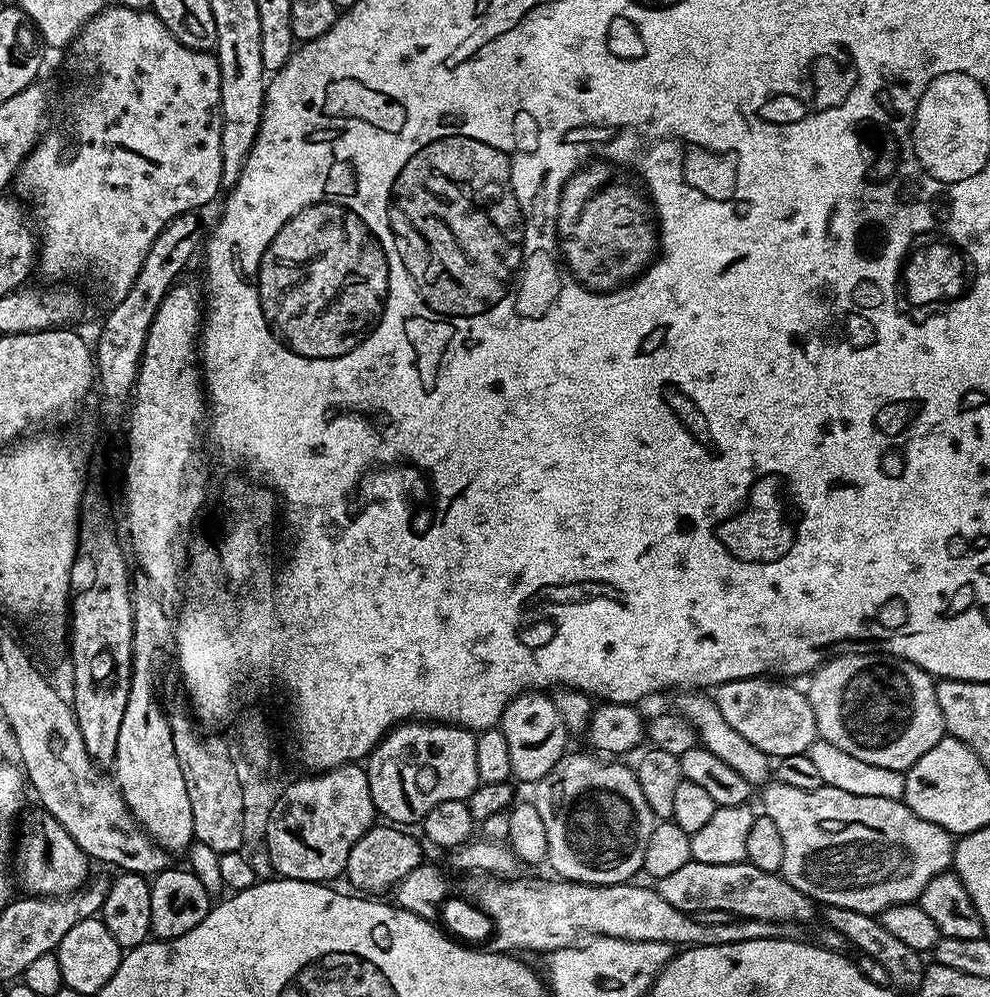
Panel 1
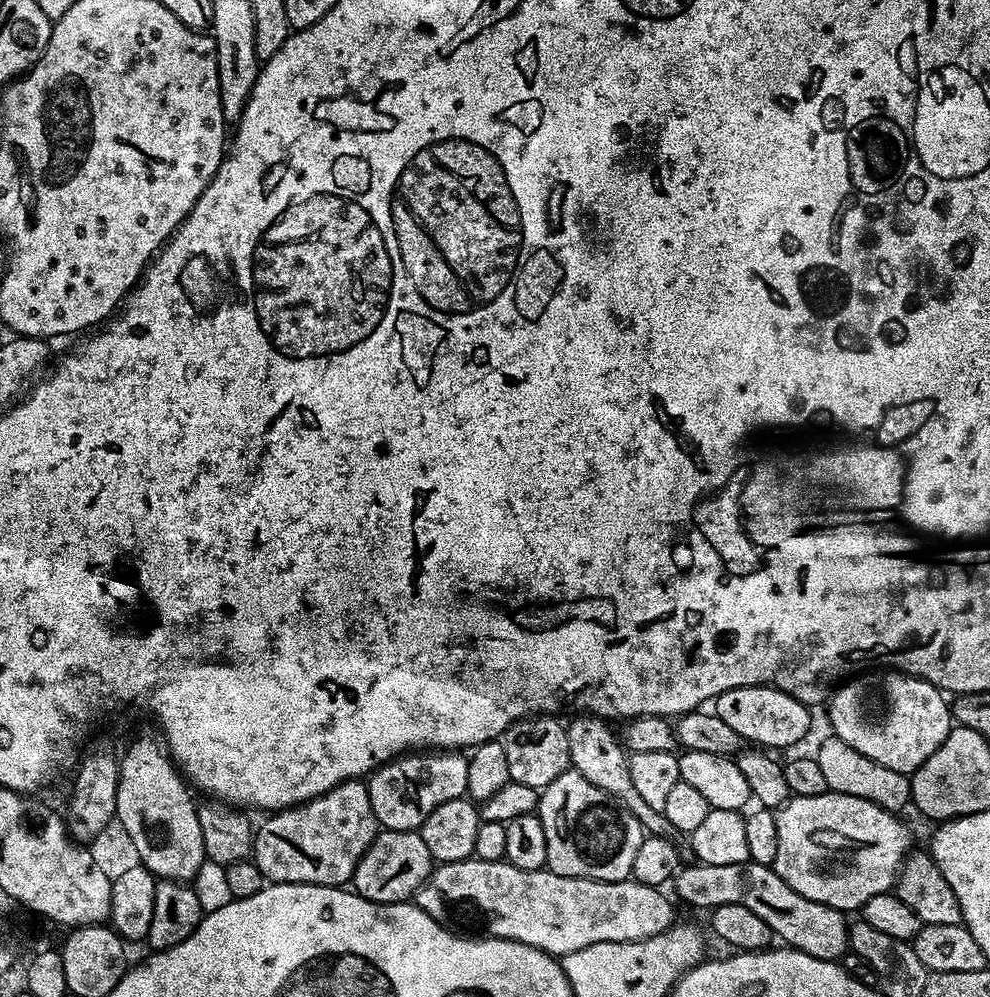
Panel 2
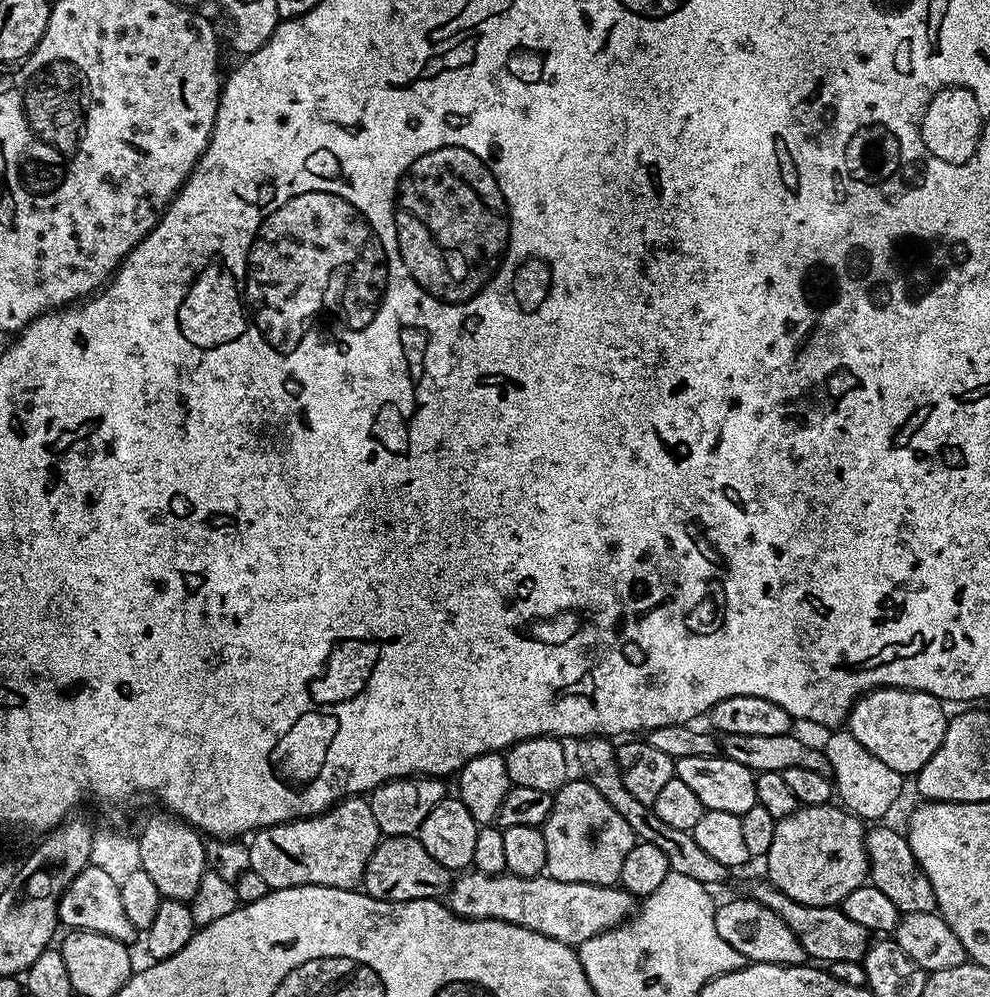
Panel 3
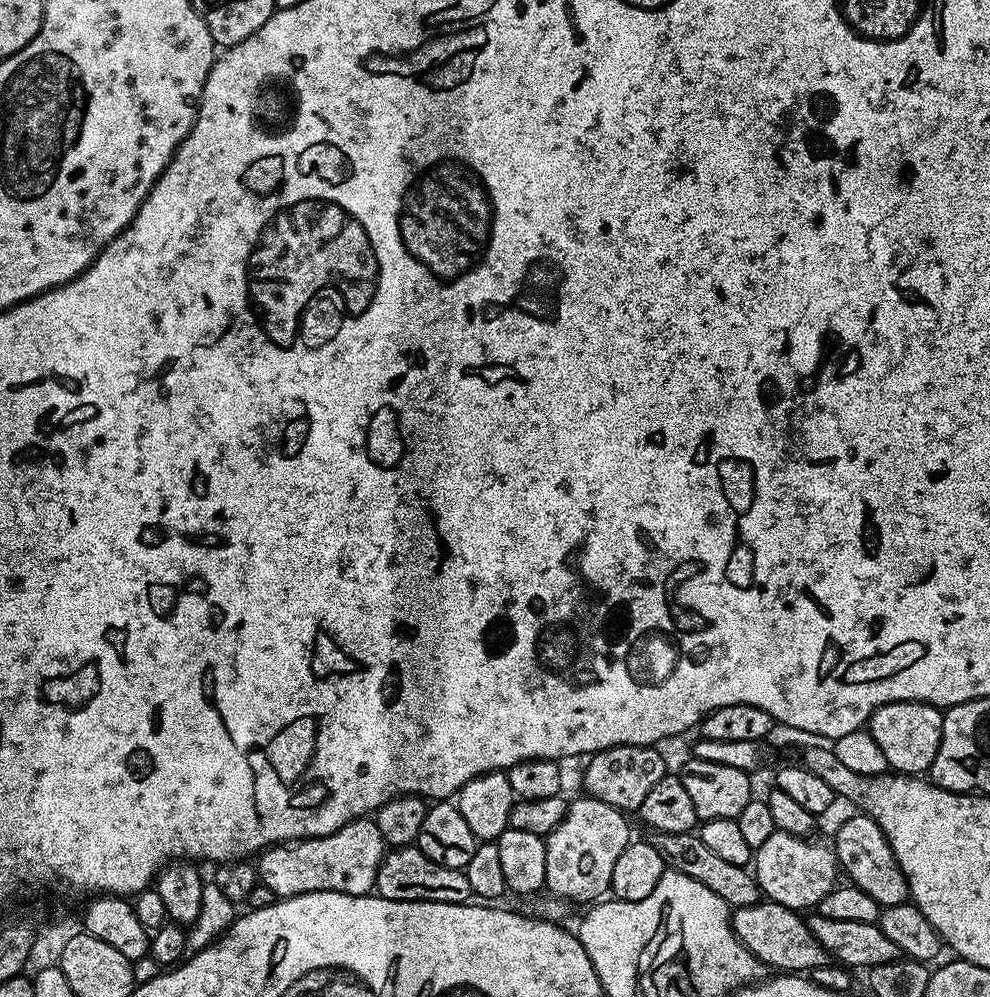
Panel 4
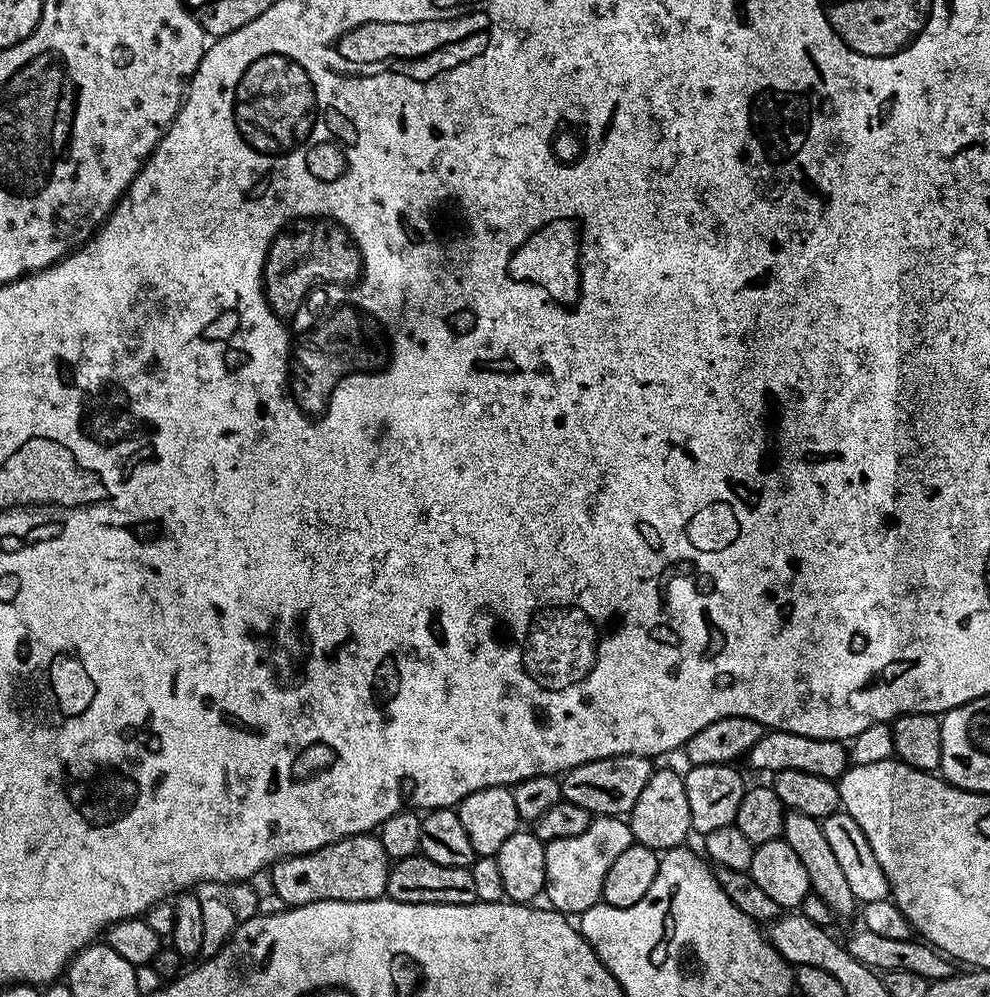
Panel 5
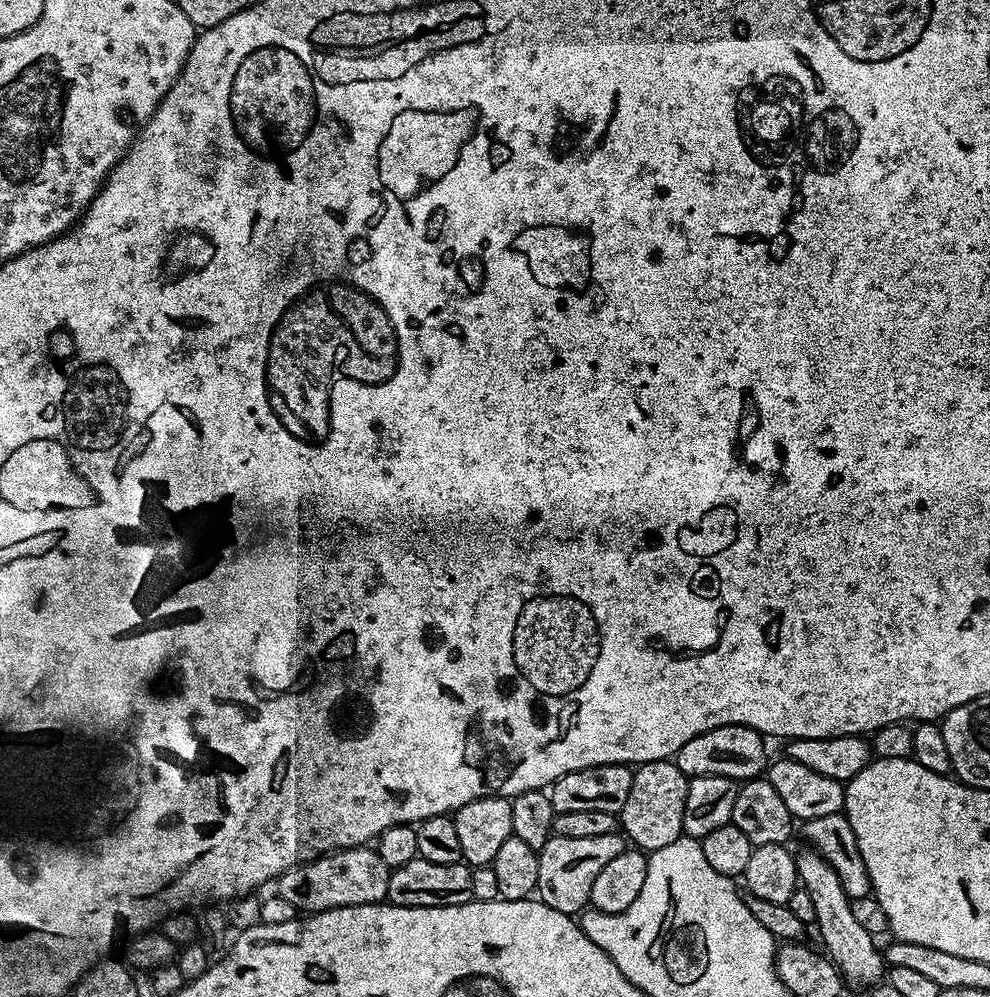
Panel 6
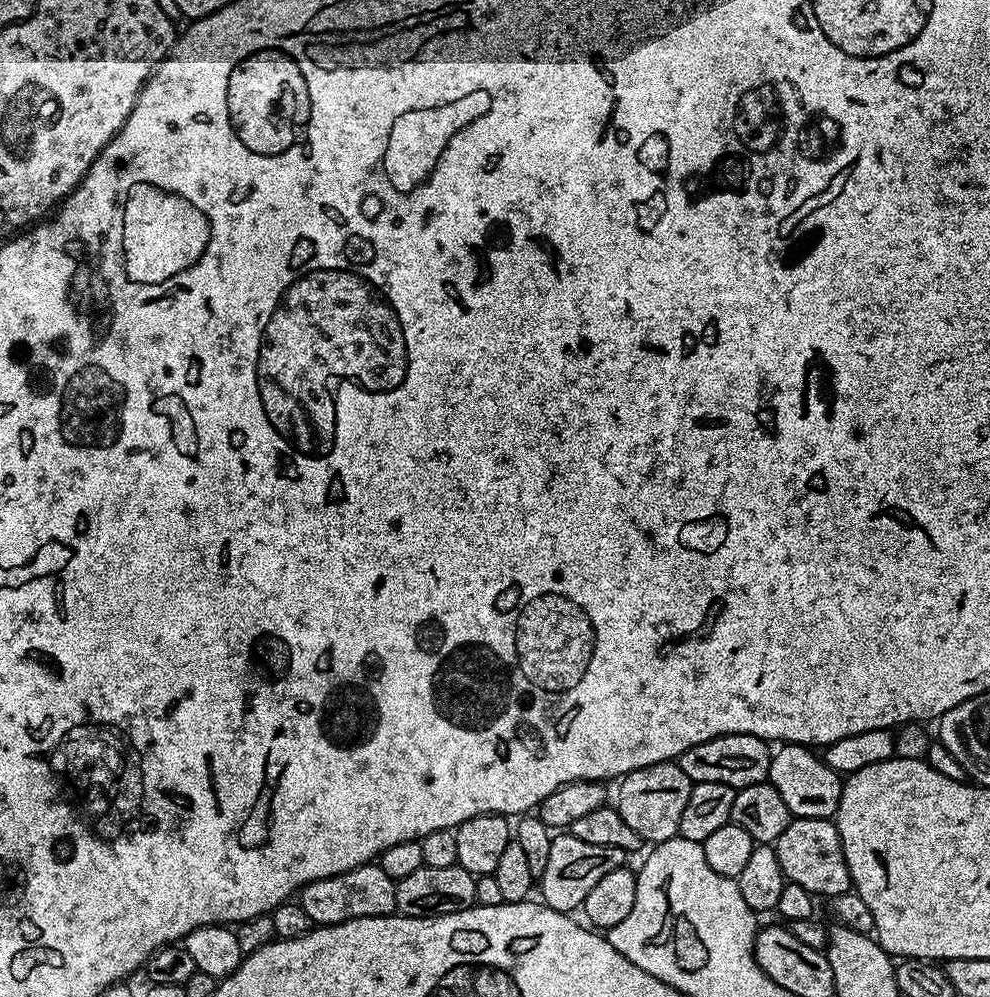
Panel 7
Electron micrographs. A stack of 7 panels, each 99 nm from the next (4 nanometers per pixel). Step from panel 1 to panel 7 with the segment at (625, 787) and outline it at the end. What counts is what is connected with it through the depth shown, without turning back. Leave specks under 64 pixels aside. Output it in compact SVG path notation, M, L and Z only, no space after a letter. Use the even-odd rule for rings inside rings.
M556 834L552 837L550 859L546 870L538 877L538 892L541 892L543 903L556 912L571 913L571 908L579 909L586 894L610 870L625 867L626 853L618 846L594 846L591 842L581 842L571 834Z

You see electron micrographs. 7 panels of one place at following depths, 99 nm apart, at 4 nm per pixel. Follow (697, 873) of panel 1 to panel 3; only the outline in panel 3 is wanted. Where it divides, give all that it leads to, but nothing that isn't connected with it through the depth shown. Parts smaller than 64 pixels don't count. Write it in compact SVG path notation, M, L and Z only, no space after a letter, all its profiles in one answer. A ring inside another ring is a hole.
M771 882L763 883L753 886L752 892L750 892L751 899L774 910L774 914L778 914L778 918L782 918L782 922L786 922L786 926L790 926L790 930L794 930L794 938L798 938L805 957L812 959L813 956L816 959L813 961L828 964L863 961L870 943L870 933L862 926L858 926L858 922L846 918L846 914L841 912L839 907L806 906L802 902L794 902L794 898L779 892Z

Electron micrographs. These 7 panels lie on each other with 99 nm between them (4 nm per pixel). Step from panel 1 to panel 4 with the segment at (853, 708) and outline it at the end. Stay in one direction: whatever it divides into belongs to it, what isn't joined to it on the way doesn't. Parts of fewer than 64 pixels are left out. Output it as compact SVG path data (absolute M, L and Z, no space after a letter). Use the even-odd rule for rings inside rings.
M890 702L872 711L866 731L886 754L889 769L896 774L924 774L929 771L942 742L944 712L922 702Z

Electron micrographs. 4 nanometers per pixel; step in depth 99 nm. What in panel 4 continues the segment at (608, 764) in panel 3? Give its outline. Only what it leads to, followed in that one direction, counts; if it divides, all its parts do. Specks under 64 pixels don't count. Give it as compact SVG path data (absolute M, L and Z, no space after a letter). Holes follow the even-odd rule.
M649 831L646 839L650 846L654 846L654 850L658 850L658 854L662 854L665 865L671 871L686 874L686 878L694 878L694 882L702 882L702 886L714 890L714 894L718 894L718 898L722 898L722 902L726 902L729 909L761 903L762 893L755 875L747 867L734 866L734 862L725 862L720 855L711 852L695 831L682 834Z

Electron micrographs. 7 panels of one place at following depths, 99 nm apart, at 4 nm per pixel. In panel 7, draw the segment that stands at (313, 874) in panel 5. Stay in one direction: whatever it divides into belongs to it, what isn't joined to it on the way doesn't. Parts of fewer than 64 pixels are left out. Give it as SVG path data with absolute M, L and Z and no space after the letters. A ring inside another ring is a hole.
M379 863L363 864L354 870L334 874L330 878L312 880L298 892L298 903L313 925L337 924L354 918L391 916L396 912L396 881L380 868Z

